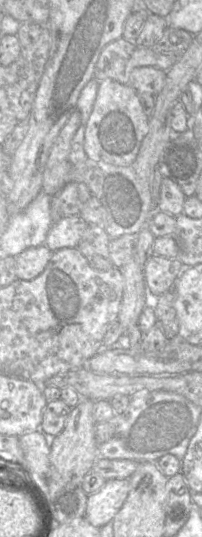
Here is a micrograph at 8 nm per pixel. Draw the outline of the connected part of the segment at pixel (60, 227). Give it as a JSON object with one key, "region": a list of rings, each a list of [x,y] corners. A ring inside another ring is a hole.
{"region":[[[78,215],[61,217],[51,225],[44,244],[53,252],[62,248],[77,247],[87,227],[88,223]]]}

